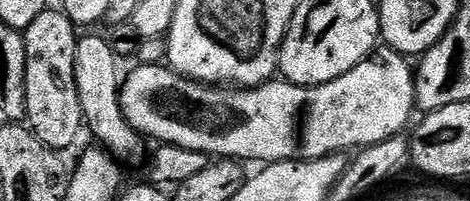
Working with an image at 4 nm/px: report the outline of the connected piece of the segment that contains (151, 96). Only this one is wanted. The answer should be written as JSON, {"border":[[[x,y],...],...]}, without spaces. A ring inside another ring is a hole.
{"border":[[[388,48],[380,51],[381,62],[373,62],[374,60],[366,60],[359,63],[355,68],[351,68],[351,72],[347,72],[343,76],[339,76],[335,80],[331,80],[322,86],[292,86],[290,82],[284,80],[270,80],[264,82],[261,86],[251,86],[248,88],[218,88],[213,84],[203,82],[194,82],[188,78],[182,78],[176,70],[168,65],[159,66],[142,66],[138,65],[137,70],[133,70],[120,83],[120,101],[123,116],[128,120],[130,125],[146,139],[154,138],[154,143],[164,144],[166,146],[178,146],[179,148],[187,148],[194,150],[200,154],[208,154],[216,156],[221,160],[244,160],[249,162],[261,162],[257,164],[268,164],[271,162],[292,162],[294,160],[308,160],[311,158],[325,158],[328,154],[338,152],[356,151],[358,148],[374,146],[388,138],[394,138],[395,135],[402,133],[409,122],[409,117],[415,111],[415,103],[417,100],[417,88],[415,85],[415,70],[411,65],[408,66],[406,59],[398,54],[396,50]]]}

